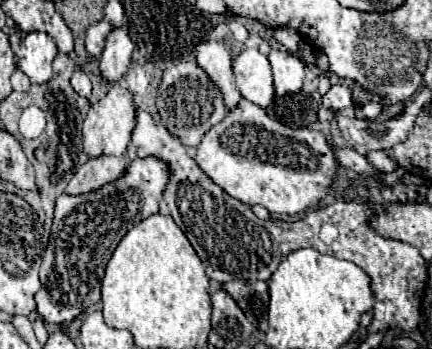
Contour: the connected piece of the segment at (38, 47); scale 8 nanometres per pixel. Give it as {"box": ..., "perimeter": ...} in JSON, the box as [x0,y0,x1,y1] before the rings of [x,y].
{"box":[17,32,57,84],"perimeter":[[[29,32],[21,40],[17,52],[17,68],[23,70],[31,82],[45,84],[53,76],[51,64],[57,56],[55,40],[47,32]]]}

